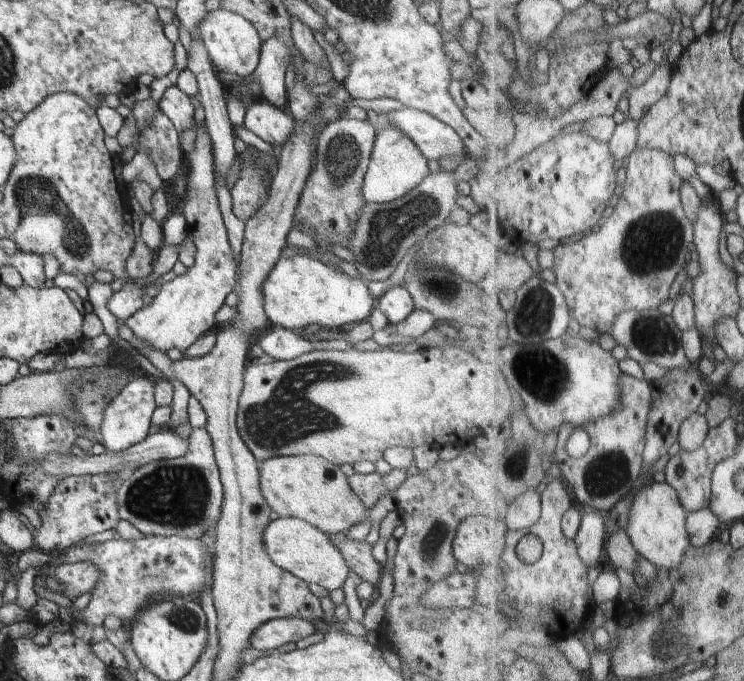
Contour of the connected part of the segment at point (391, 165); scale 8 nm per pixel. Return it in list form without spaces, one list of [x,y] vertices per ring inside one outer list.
[[[381,122],[377,126],[371,157],[363,178],[364,198],[368,203],[387,203],[410,192],[429,174],[427,158],[420,152],[414,141],[398,127]]]

